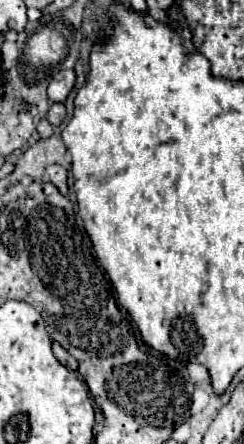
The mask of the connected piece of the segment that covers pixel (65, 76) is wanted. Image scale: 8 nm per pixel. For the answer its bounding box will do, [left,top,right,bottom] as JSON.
[48,69,74,103]

